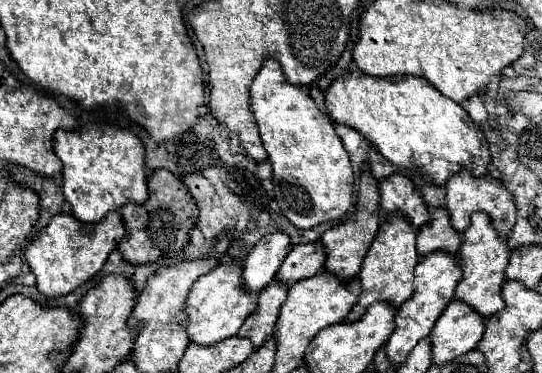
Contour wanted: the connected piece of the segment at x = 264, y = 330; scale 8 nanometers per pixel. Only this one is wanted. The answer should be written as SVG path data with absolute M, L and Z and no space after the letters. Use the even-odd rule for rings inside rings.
M271 281L259 293L257 311L251 313L245 319L245 323L241 325L237 335L251 339L253 341L253 349L259 349L269 339L269 335L273 333L275 321L279 317L279 309L281 309L281 303L285 301L285 297L287 297L287 287L277 283L277 281Z

